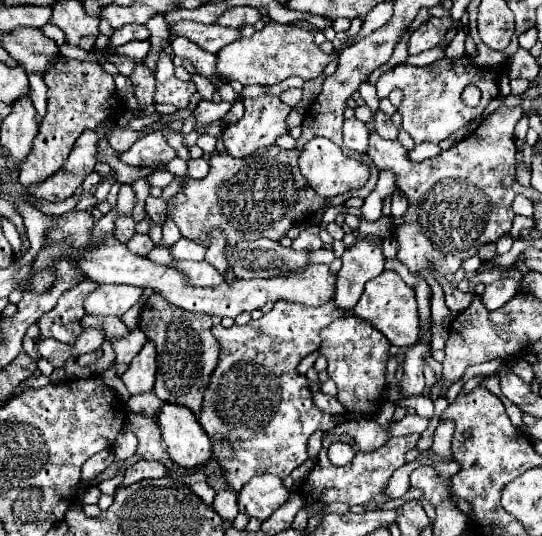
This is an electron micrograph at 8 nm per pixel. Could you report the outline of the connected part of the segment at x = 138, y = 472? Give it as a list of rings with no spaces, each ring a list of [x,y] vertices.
[[[138,461],[134,463],[132,467],[126,469],[124,473],[124,479],[120,483],[120,487],[126,487],[126,485],[132,485],[132,483],[138,483],[142,479],[152,479],[152,477],[164,477],[166,475],[166,469],[162,463],[154,463],[154,461]]]

